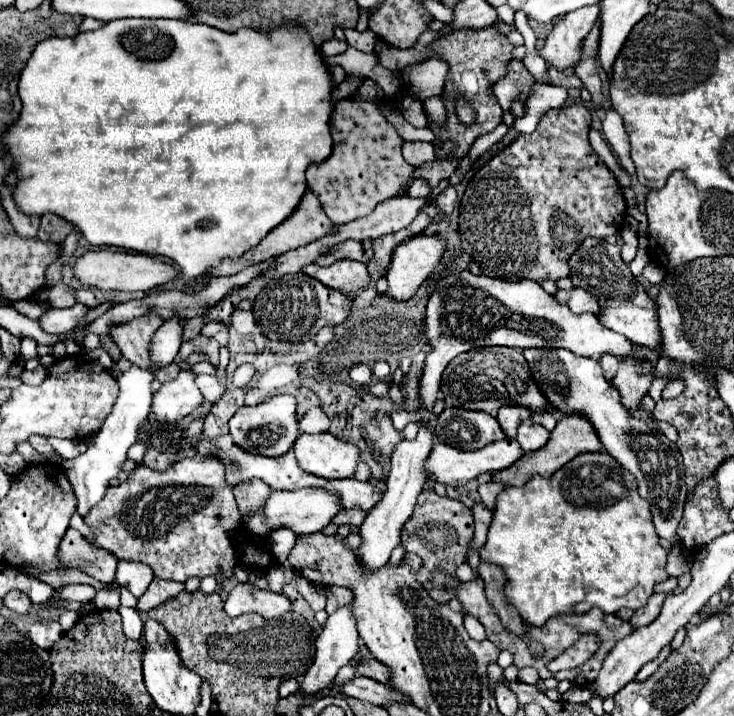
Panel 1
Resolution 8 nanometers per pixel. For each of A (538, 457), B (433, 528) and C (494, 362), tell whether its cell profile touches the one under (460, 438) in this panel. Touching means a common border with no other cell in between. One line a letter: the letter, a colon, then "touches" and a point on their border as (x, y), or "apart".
A: apart
B: apart
C: touches (473, 410)

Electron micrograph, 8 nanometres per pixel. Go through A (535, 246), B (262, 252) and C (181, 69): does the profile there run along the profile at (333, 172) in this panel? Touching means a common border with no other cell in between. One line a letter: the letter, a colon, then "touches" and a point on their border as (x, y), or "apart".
A: apart
B: touches (322, 206)
C: touches (331, 150)

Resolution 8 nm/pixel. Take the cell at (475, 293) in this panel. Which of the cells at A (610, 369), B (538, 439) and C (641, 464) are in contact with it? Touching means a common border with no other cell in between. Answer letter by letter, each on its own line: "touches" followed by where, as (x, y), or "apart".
A: touches (609, 354)
B: apart
C: touches (561, 348)

